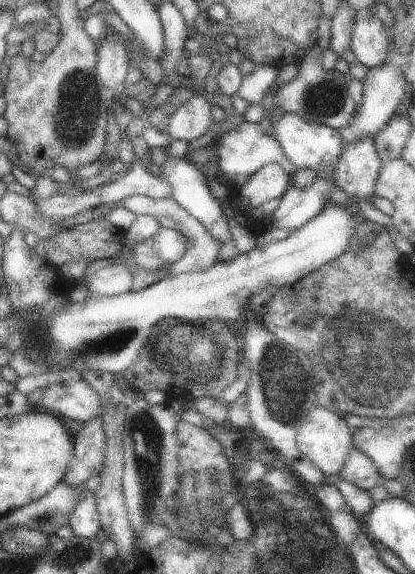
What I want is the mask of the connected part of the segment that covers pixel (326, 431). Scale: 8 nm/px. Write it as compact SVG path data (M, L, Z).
M313 407L313 410L301 421L299 434L295 446L299 453L310 459L326 475L339 475L341 468L348 460L349 452L355 448L352 429L342 421L333 410Z

